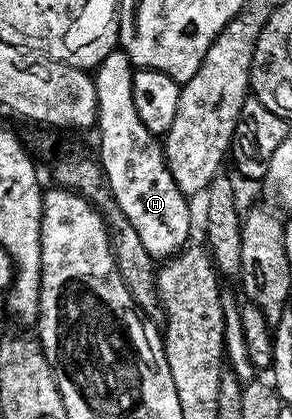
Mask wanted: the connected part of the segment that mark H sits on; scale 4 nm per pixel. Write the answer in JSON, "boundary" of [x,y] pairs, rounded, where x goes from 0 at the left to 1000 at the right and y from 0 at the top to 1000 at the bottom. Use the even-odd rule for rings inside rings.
{"boundary":[[[394,115],[384,126],[360,131],[346,150],[318,167],[318,191],[332,217],[332,274],[325,298],[339,308],[339,368],[332,382],[339,401],[353,406],[353,430],[384,475],[414,494],[414,513],[469,551],[497,599],[510,599],[521,618],[568,618],[596,613],[616,594],[658,573],[654,566],[654,499],[640,492],[644,463],[623,461],[592,427],[572,396],[572,372],[558,368],[558,337],[534,320],[483,294],[483,274],[469,274],[469,246],[455,246],[455,189],[462,174],[432,126]]]}

